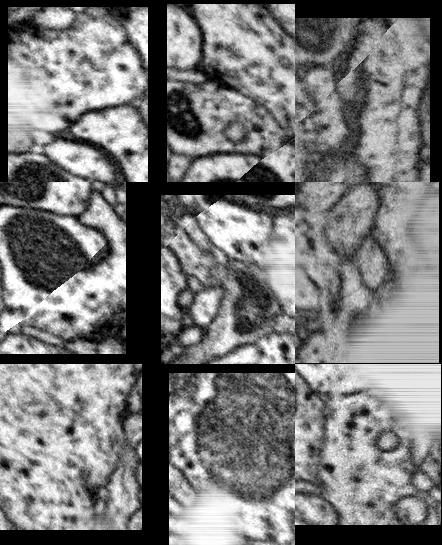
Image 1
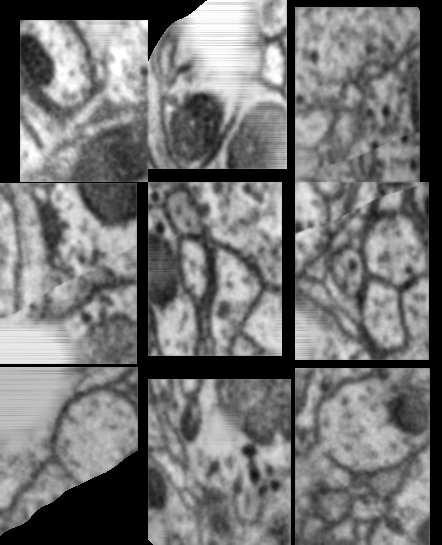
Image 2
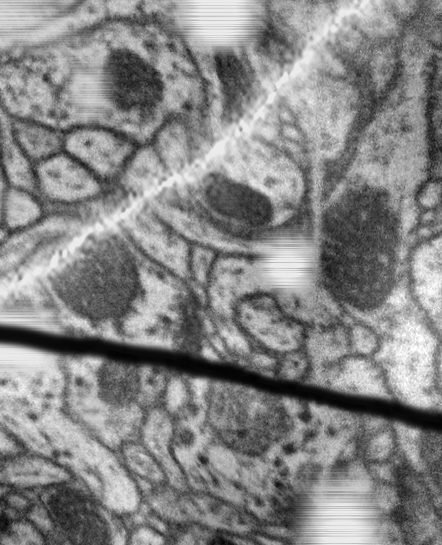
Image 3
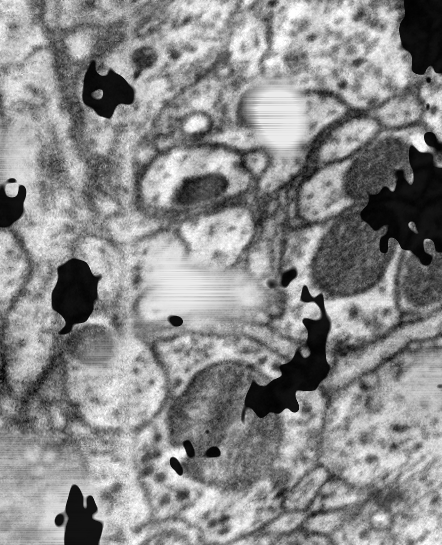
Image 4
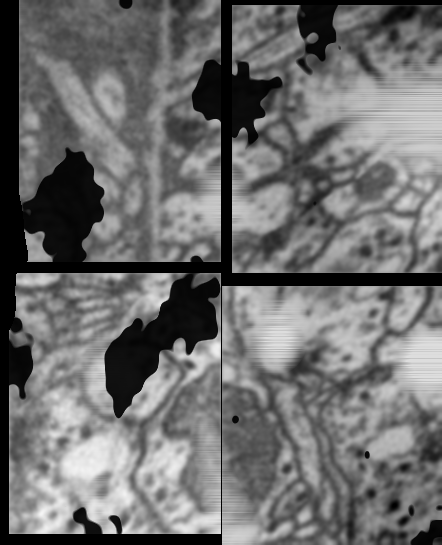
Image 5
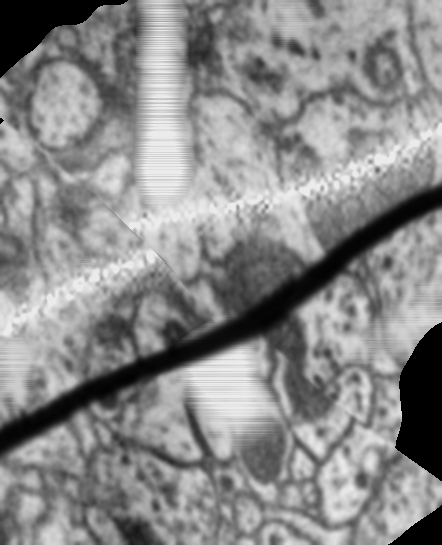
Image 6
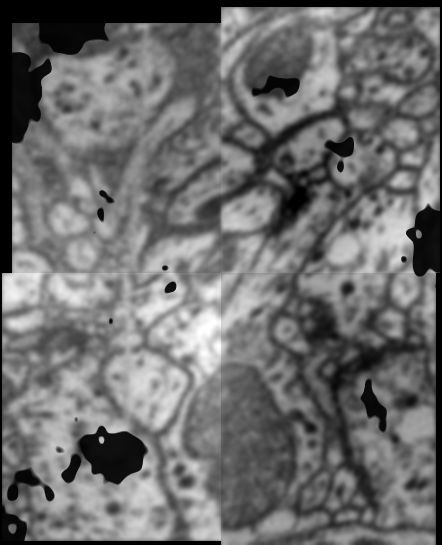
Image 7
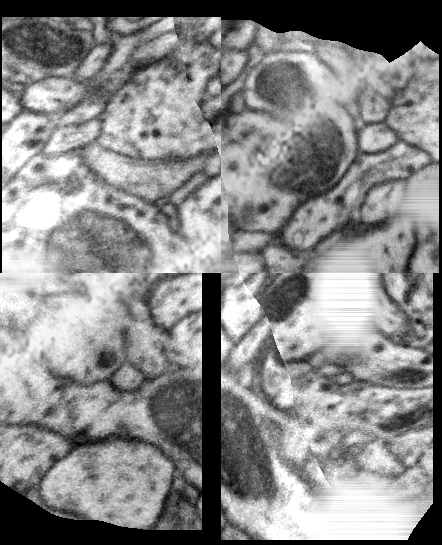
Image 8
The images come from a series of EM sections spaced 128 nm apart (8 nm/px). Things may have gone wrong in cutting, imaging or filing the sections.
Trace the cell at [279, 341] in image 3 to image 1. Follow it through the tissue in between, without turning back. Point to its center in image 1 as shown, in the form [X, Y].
[294, 295]

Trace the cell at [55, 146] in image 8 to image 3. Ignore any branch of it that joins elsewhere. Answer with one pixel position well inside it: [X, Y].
[142, 463]

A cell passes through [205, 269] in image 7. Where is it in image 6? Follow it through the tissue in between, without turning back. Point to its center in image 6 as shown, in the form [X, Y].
[261, 285]

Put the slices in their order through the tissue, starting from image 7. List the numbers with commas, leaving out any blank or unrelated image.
7, 5, 6, 1, 4, 2, 8, 3

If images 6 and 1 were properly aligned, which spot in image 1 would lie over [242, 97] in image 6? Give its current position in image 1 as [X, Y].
[355, 393]

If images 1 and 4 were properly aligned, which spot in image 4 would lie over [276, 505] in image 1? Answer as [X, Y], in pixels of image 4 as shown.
[214, 508]

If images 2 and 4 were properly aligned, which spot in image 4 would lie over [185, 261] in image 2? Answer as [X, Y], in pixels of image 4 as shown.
[362, 145]

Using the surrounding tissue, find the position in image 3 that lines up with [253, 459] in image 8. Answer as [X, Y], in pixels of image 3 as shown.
[366, 187]

